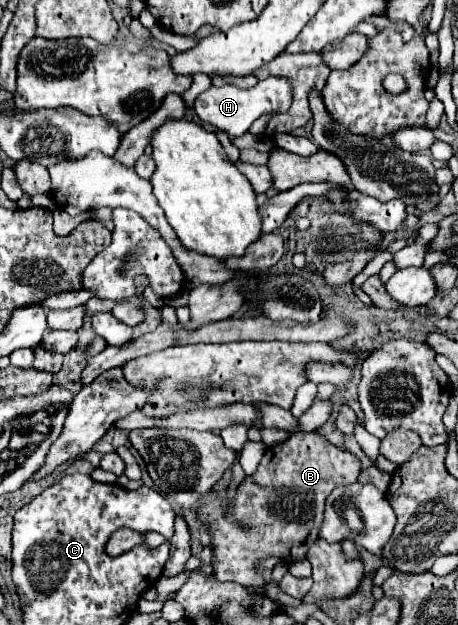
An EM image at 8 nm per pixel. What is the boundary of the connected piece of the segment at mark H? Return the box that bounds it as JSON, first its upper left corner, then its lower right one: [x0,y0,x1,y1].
[194,76,292,136]

